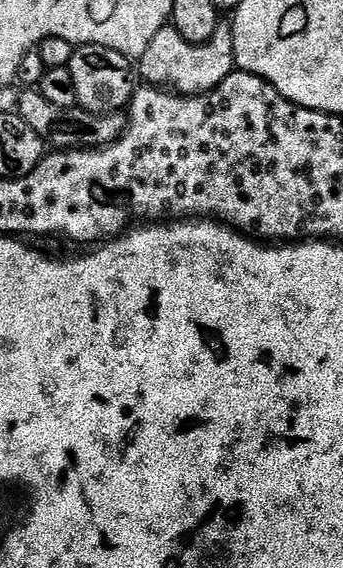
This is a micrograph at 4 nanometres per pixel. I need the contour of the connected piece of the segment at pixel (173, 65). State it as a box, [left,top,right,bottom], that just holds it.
[139,26,235,96]

